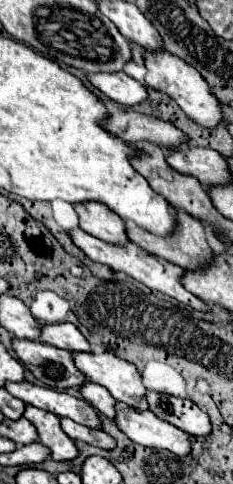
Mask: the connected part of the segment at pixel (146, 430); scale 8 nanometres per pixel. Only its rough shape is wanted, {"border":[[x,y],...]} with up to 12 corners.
{"border":[[115,403],[115,425],[143,447],[191,451],[189,435],[151,411]]}

